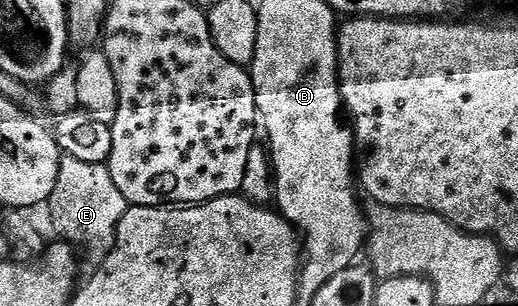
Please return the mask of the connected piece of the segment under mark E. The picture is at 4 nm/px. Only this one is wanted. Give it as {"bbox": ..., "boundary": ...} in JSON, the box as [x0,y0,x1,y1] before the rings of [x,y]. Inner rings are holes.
{"bbox":[49,155,129,269],"boundary":[[[63,155],[59,161],[57,185],[49,200],[51,223],[56,236],[70,241],[87,258],[91,269],[98,268],[115,244],[115,234],[121,217],[129,204],[121,189],[113,185],[109,169],[101,163],[77,161],[77,157]],[[83,250],[83,251],[82,251]]]}

